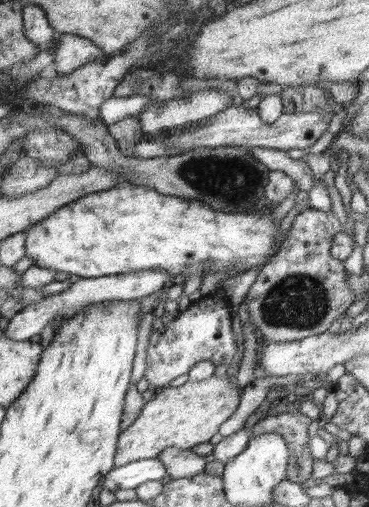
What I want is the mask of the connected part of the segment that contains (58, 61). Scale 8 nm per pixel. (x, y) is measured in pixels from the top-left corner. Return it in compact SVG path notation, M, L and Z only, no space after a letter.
M56 34L55 36L56 39L54 37L53 43L56 44L56 47L54 47L53 55L55 67L57 67L55 71L59 75L68 75L77 71L77 68L81 68L83 65L102 60L105 57L104 51L89 41L88 38L70 34Z

